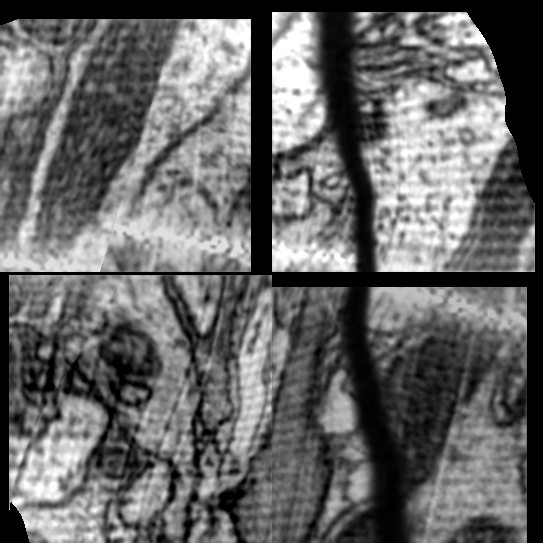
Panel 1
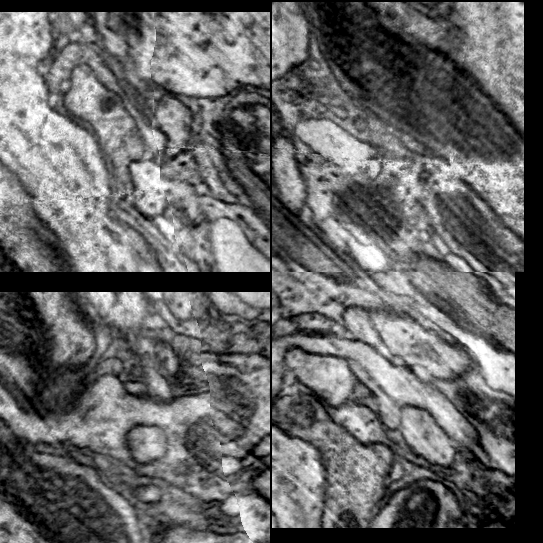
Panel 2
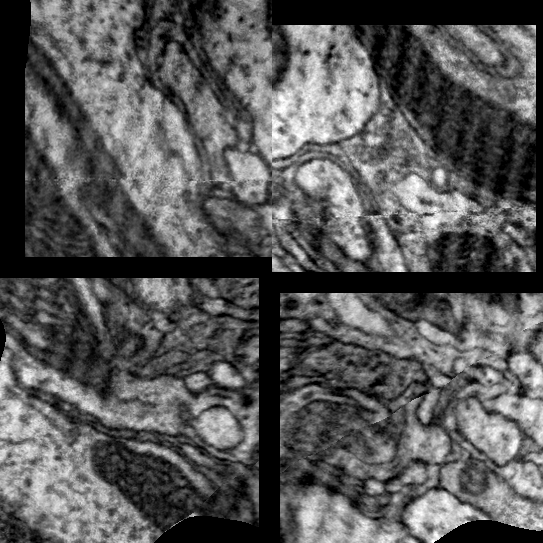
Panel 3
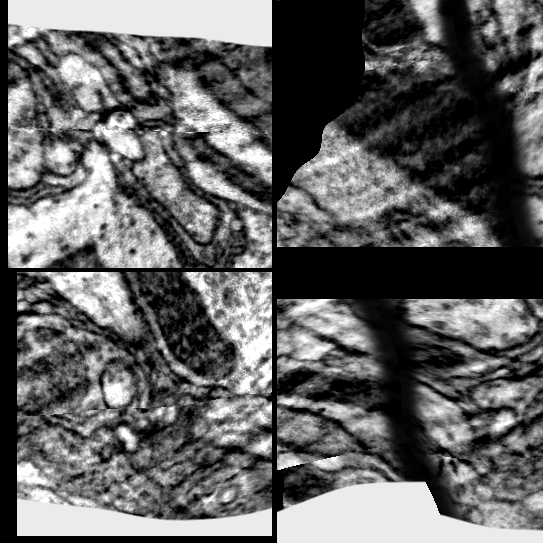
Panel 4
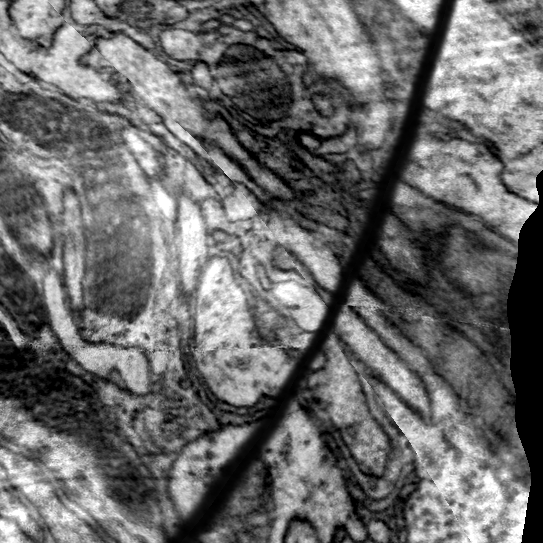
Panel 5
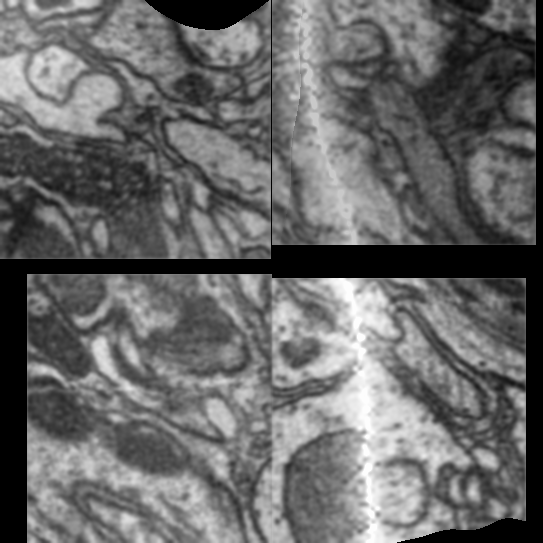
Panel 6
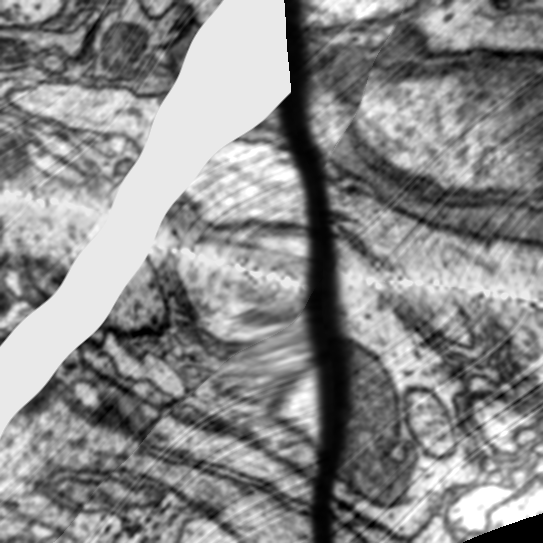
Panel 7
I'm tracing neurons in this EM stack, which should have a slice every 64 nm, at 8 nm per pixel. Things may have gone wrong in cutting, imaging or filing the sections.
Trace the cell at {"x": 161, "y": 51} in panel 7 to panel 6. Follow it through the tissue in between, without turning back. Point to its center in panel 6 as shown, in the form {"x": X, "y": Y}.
{"x": 340, "y": 74}

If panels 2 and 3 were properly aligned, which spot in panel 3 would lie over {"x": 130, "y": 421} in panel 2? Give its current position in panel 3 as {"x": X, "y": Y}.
{"x": 201, "y": 409}

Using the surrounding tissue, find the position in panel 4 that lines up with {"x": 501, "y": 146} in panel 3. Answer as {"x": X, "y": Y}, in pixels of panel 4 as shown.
{"x": 429, "y": 141}

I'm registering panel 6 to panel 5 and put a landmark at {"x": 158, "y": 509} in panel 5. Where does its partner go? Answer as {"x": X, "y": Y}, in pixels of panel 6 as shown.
{"x": 245, "y": 531}

